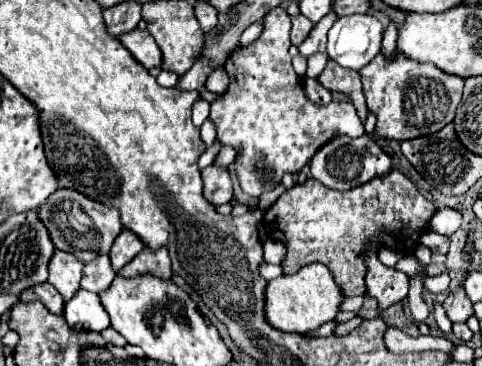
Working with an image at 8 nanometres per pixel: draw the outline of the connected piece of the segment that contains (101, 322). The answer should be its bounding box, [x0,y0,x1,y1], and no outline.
[64,290,110,332]

